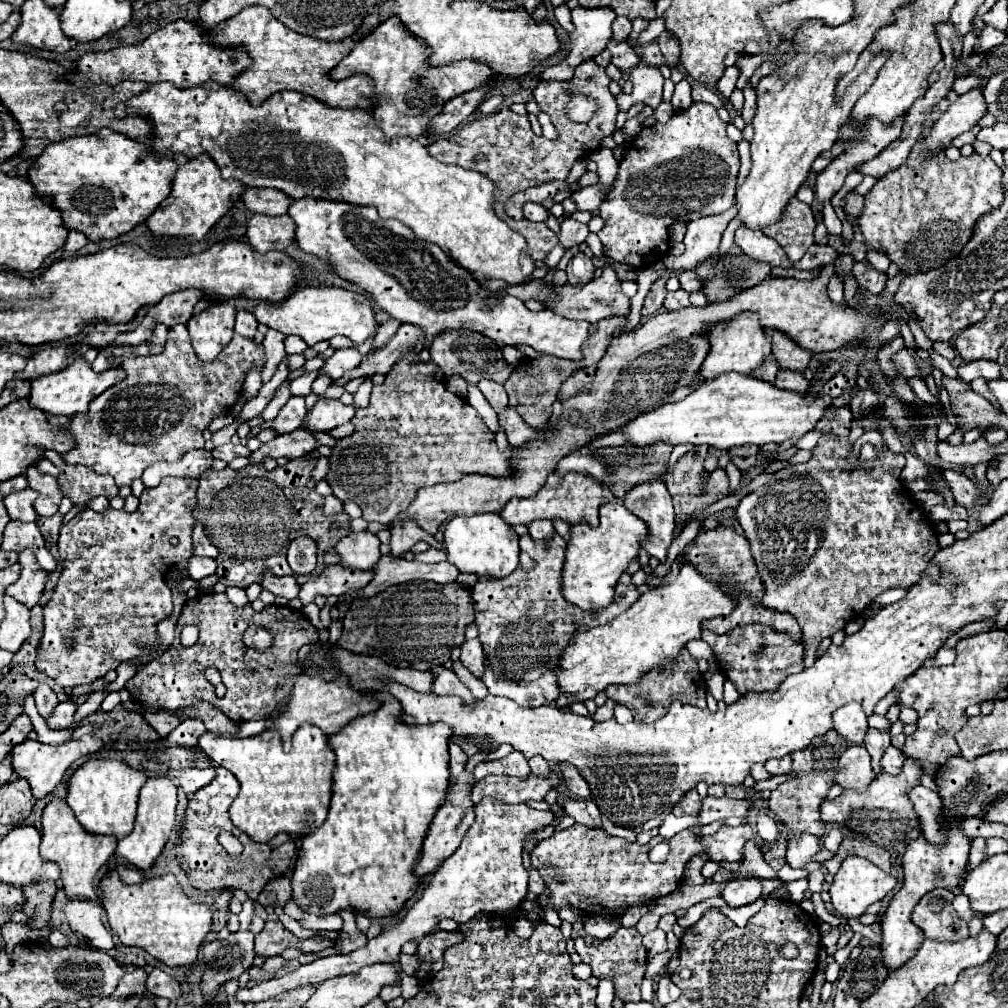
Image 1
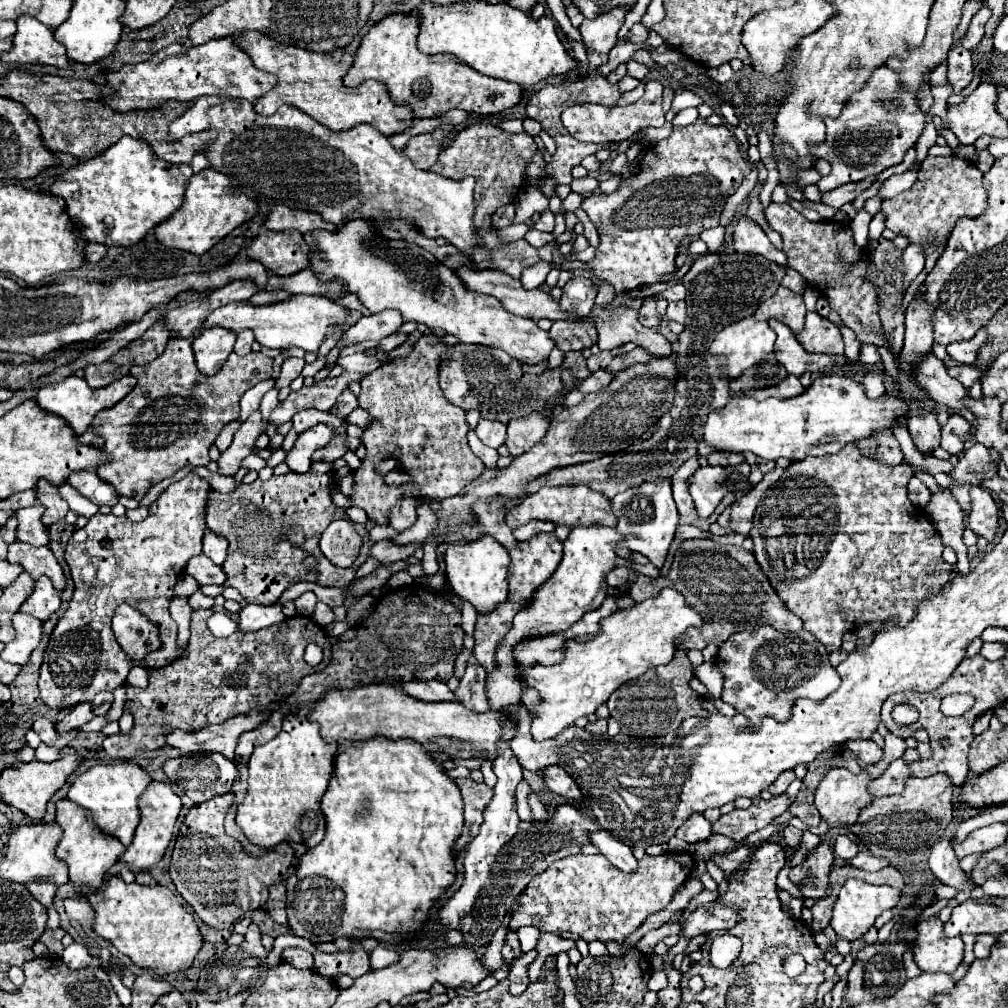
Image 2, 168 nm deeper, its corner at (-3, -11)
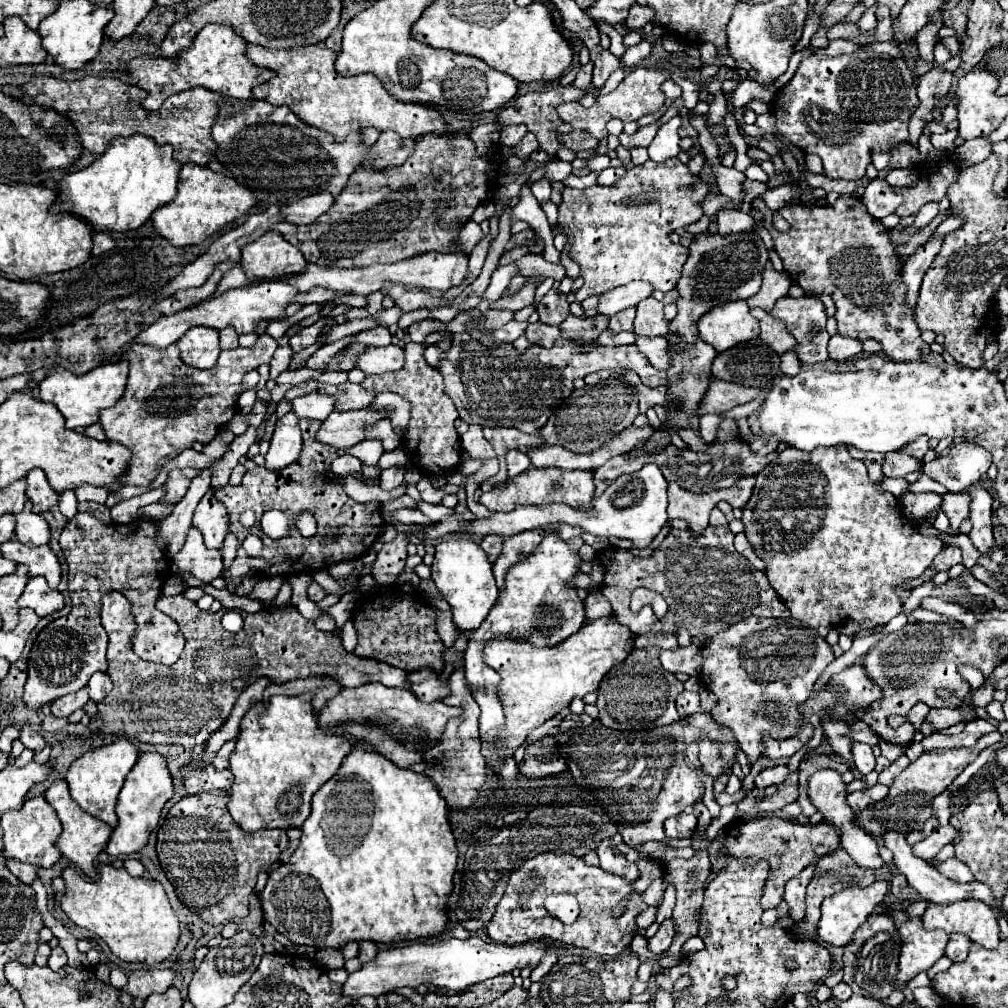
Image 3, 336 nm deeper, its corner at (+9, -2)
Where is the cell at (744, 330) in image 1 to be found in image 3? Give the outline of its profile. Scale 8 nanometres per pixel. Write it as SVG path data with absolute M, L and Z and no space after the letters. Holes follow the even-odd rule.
M744 300L716 306L698 322L700 338L716 348L718 354L748 342L758 336L758 320L750 314L750 308Z

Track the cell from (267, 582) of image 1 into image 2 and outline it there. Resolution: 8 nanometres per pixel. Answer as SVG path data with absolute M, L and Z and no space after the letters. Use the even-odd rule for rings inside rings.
M304 593L304 595L300 595L300 597L296 599L296 609L298 609L300 615L312 617L316 603L318 603L318 599L316 599L314 593Z

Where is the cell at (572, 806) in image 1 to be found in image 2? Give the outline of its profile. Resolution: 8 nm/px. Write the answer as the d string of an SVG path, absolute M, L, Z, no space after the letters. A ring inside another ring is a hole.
M596 831L596 833L590 837L590 841L592 841L594 847L598 847L598 849L608 857L608 861L610 861L614 867L622 869L624 873L636 871L636 867L638 867L636 857L632 855L632 849L630 849L626 843L614 839L614 837L612 837L610 833L606 833L606 831Z

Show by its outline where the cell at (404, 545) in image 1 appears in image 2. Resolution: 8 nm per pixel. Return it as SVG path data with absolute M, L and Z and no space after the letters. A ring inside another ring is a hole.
M400 499L396 507L392 507L390 515L390 525L398 531L406 531L416 523L416 511L414 511L416 499Z

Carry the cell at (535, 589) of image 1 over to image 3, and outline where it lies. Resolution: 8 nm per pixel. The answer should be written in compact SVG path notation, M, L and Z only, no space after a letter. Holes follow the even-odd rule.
M534 528L534 530L520 532L516 536L504 538L502 552L494 562L494 576L496 576L496 584L500 590L504 590L504 574L508 572L508 568L526 560L548 532L550 532L548 528Z

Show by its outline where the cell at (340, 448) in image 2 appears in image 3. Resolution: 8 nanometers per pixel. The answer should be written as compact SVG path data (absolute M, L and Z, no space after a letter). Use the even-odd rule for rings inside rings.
M370 406L362 410L338 412L334 410L316 432L316 440L332 448L350 448L364 440L364 426L374 420L384 418L384 414L374 412Z

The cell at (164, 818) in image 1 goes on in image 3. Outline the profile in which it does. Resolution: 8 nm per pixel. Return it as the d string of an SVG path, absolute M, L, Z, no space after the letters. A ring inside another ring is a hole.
M156 752L140 754L138 762L134 764L130 774L126 776L126 782L124 782L122 792L118 796L118 806L116 806L118 826L114 828L114 834L106 846L106 852L110 856L124 856L124 854L132 854L132 852L142 850L148 844L148 838L158 824L158 818L160 818L164 804L172 796L174 796L174 788L172 788L172 778L170 778L166 760Z

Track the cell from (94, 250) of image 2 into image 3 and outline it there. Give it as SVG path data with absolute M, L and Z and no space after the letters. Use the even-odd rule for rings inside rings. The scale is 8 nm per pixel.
M94 232L92 234L92 254L102 254L110 248L114 248L114 240L106 232Z

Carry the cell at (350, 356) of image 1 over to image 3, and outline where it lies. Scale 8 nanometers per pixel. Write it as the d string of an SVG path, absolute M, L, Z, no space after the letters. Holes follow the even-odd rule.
M396 344L388 346L366 346L364 352L356 356L356 368L364 374L384 374L400 370L404 364L404 350Z

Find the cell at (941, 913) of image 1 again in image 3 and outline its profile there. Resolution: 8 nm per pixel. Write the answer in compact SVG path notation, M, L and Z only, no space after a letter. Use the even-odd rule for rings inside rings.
M910 918L900 928L902 948L898 962L898 978L896 984L906 984L916 974L928 970L934 962L944 956L948 934L944 930L926 930L922 926L922 918Z

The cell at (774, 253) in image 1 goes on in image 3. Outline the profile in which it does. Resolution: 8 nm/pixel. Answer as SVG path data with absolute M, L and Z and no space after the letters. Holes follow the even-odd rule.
M720 210L718 212L718 234L744 234L752 232L754 218L744 210Z

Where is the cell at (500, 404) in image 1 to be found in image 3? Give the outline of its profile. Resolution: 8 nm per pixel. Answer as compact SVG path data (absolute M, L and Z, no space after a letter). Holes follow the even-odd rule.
M470 424L470 430L466 434L460 436L460 446L470 454L470 458L494 458L494 450L488 444L488 440L482 434L482 426L480 424Z

